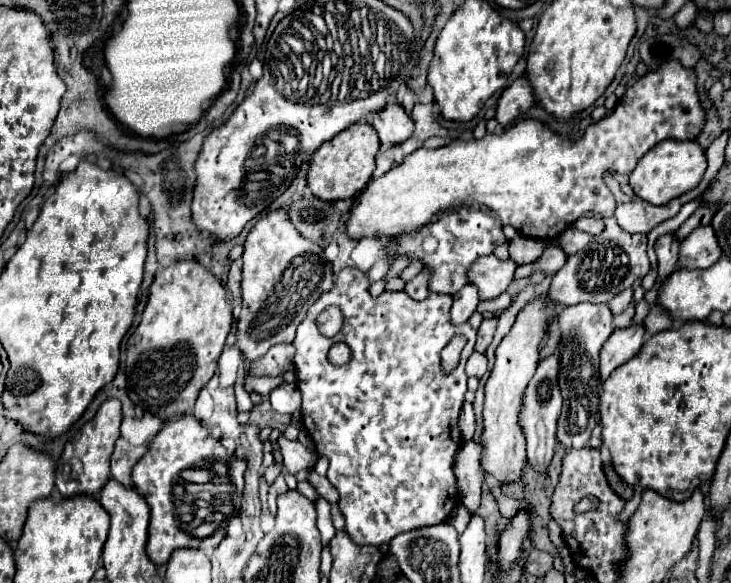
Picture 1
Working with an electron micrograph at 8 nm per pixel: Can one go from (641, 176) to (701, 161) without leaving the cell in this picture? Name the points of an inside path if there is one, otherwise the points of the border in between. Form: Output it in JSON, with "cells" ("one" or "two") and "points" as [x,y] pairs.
{"cells":"one","points":[[643,167]]}

